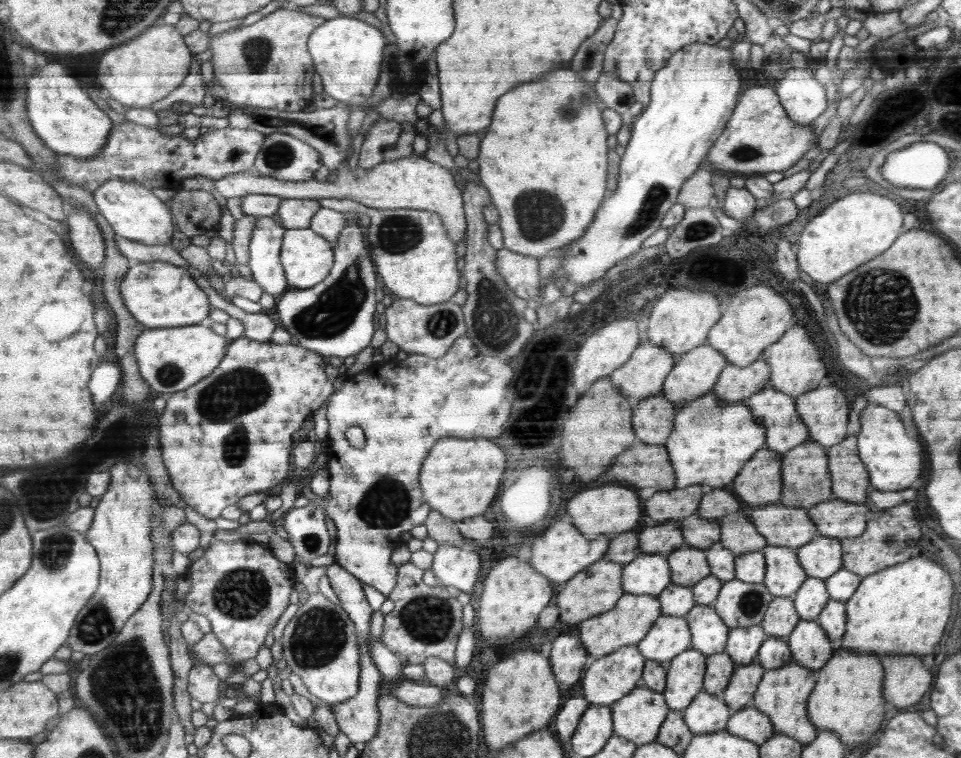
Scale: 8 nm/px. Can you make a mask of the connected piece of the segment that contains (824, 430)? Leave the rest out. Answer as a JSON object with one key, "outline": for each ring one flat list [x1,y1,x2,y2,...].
{"outline":[[822,384,795,400,799,416,809,428,810,440,829,449,846,439,850,406,836,386]]}

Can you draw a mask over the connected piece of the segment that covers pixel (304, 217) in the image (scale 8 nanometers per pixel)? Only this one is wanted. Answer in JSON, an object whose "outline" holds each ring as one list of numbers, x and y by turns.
{"outline":[[282,199,276,214,280,216,285,230,306,229,320,208,322,205,314,199]]}

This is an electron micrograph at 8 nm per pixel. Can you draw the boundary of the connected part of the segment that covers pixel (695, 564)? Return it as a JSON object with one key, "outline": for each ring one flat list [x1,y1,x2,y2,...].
{"outline":[[682,546,667,556,672,582,678,586,693,587,711,574,706,552,700,548]]}

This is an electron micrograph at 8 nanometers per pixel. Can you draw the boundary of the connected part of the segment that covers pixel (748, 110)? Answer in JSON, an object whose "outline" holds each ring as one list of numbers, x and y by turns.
{"outline":[[755,85,744,91,740,106,735,108,726,130,715,140,706,160,712,172,726,176,766,175,790,169,798,158,802,158,810,148,816,146,818,137,812,133,812,123,795,124,786,118,784,107,780,106,776,92,770,86]]}

